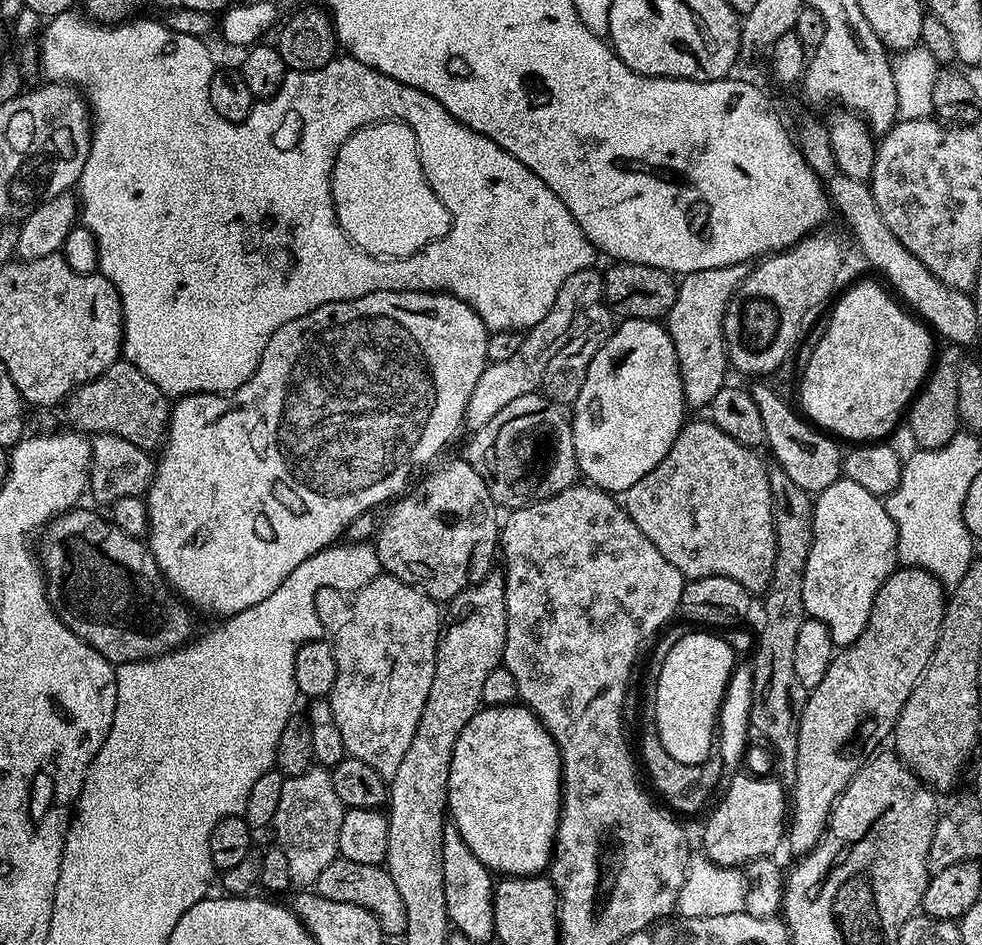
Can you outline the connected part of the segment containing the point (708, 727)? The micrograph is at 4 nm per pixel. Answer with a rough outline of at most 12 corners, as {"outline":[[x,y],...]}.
{"outline":[[692,630],[656,676],[654,719],[678,762],[713,755],[733,668],[727,639]]}

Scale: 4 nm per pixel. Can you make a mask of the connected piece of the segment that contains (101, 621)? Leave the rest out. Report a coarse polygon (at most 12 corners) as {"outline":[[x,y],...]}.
{"outline":[[77,506],[43,529],[54,614],[113,666],[193,613],[143,539]]}

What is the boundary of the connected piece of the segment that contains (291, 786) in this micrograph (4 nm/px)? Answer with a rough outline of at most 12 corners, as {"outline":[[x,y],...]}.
{"outline":[[326,768],[285,777],[272,828],[295,887],[337,859]]}

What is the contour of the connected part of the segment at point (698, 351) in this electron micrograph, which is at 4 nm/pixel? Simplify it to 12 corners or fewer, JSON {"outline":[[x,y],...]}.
{"outline":[[748,264],[689,272],[666,327],[684,403],[730,373],[724,315]]}

